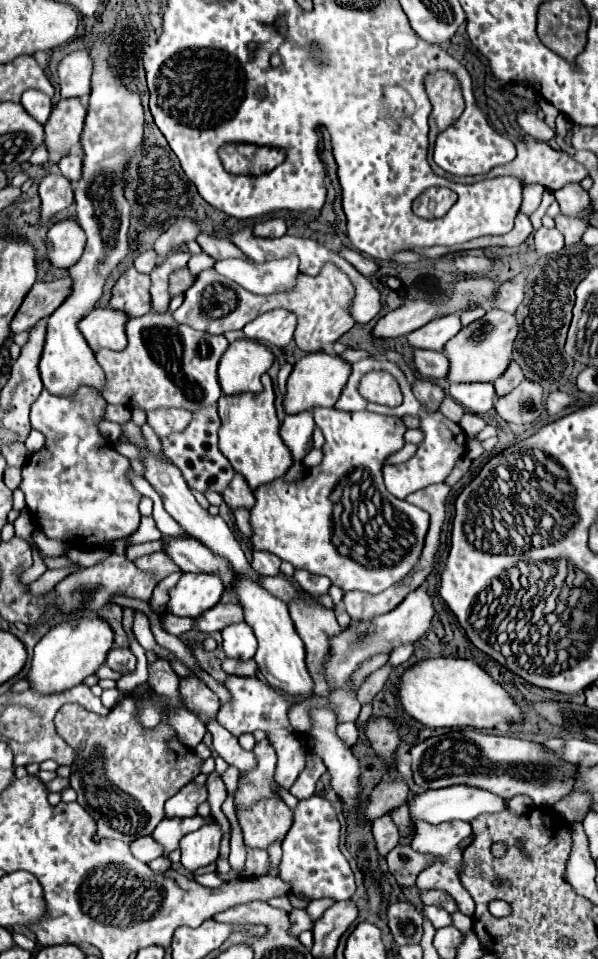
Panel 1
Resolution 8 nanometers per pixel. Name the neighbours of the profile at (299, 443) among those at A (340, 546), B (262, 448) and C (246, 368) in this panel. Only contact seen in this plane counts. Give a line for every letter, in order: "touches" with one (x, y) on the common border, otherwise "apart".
A: touches (313, 418)
B: touches (285, 444)
C: apart

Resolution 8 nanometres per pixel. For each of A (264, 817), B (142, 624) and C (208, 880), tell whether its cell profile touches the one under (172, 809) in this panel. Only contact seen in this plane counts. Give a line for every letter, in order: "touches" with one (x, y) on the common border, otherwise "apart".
A: apart
B: apart
C: apart

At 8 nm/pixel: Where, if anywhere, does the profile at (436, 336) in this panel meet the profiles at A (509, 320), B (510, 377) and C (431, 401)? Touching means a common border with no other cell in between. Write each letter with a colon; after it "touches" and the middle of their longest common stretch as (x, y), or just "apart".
A: touches (451, 338)
B: apart
C: apart

